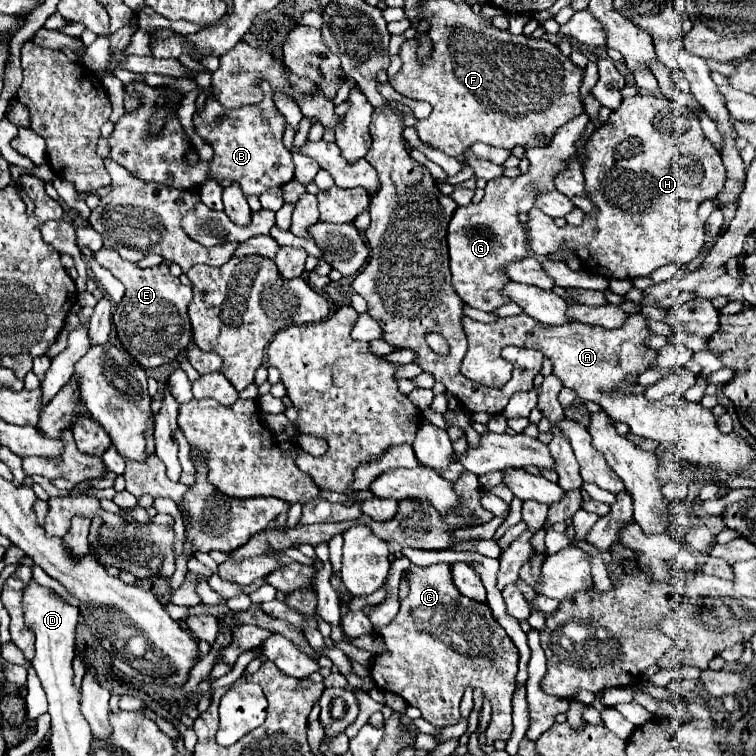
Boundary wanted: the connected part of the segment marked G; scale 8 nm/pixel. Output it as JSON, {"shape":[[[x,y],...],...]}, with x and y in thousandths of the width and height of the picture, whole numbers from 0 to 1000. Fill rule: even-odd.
{"shape":[[[770,148],[762,159],[741,167],[735,180],[730,183],[725,196],[704,196],[696,198],[696,206],[704,214],[704,222],[685,235],[651,235],[640,249],[640,262],[632,270],[619,270],[606,275],[593,299],[593,328],[595,328],[595,357],[598,357],[598,378],[603,389],[622,402],[624,407],[651,413],[664,402],[675,399],[661,389],[664,378],[672,373],[664,352],[677,344],[690,344],[698,339],[698,312],[685,291],[685,280],[698,280],[706,275],[709,254],[733,251],[730,235],[733,230],[749,222],[749,209],[762,201],[759,188],[767,183],[778,164],[778,151]]]}

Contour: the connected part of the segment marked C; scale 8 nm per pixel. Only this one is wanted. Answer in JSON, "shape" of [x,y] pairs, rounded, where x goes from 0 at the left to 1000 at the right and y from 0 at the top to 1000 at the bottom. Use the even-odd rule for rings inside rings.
{"shape":[[[545,746],[537,757],[537,772],[540,788],[529,796],[521,820],[513,828],[495,831],[511,852],[511,860],[495,868],[489,886],[497,907],[529,918],[577,963],[603,958],[619,905],[635,907],[651,929],[651,955],[642,974],[669,981],[679,964],[677,918],[685,892],[685,857],[653,820],[646,799],[627,796],[603,783],[593,746]]]}

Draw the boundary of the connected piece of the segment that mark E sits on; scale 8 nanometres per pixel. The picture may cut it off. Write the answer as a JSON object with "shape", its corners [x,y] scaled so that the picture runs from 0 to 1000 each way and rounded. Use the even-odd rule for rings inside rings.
{"shape":[[[132,328],[124,333],[124,344],[135,354],[143,354],[167,378],[167,389],[151,413],[151,429],[161,458],[183,476],[183,481],[196,489],[241,471],[254,447],[254,429],[249,423],[254,381],[243,378],[238,368],[230,368],[220,349],[185,354],[177,347],[161,344],[146,328]]]}

